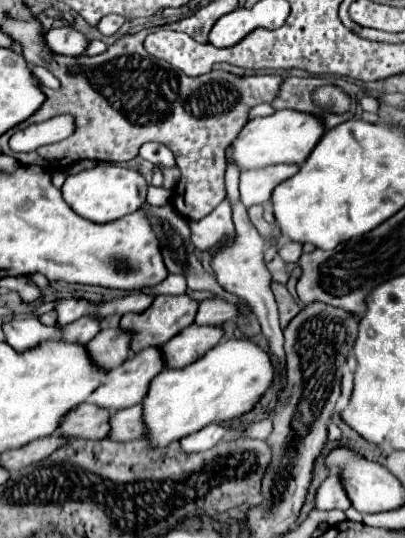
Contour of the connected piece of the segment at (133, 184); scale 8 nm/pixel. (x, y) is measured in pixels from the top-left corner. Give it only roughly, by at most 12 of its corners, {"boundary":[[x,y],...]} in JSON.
{"boundary":[[100,163],[70,175],[62,197],[80,217],[108,223],[140,209],[138,171]]}

